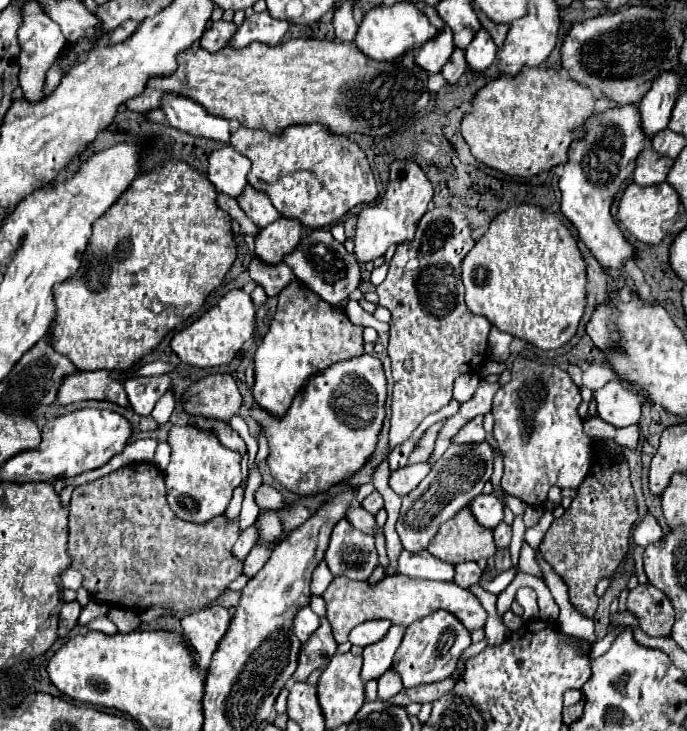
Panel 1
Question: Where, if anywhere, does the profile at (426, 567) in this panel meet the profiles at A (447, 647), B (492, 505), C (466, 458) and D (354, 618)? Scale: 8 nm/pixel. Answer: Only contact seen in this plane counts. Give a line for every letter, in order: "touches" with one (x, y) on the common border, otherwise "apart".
A: apart
B: apart
C: touches (414, 552)
D: touches (423, 578)

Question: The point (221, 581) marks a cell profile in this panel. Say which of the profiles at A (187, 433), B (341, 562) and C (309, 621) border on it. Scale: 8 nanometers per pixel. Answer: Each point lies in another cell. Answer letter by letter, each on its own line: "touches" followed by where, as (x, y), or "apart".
A: touches (176, 514)
B: apart
C: apart

